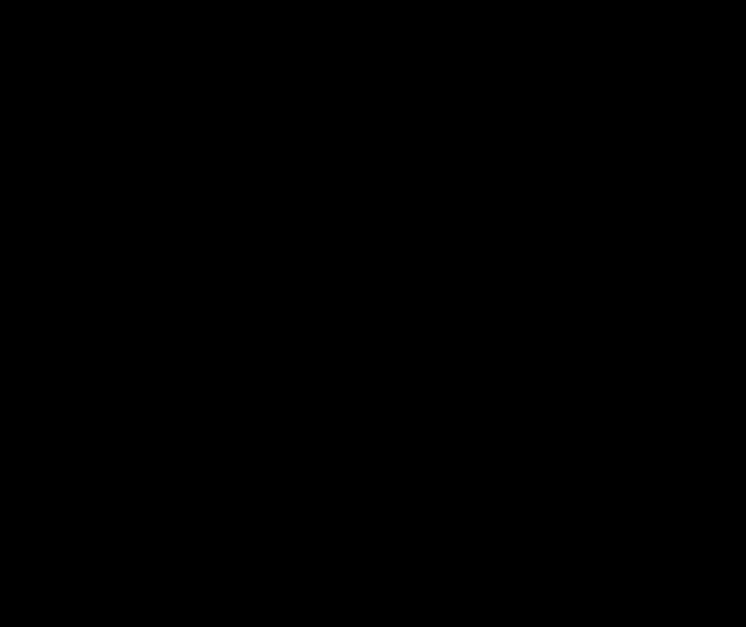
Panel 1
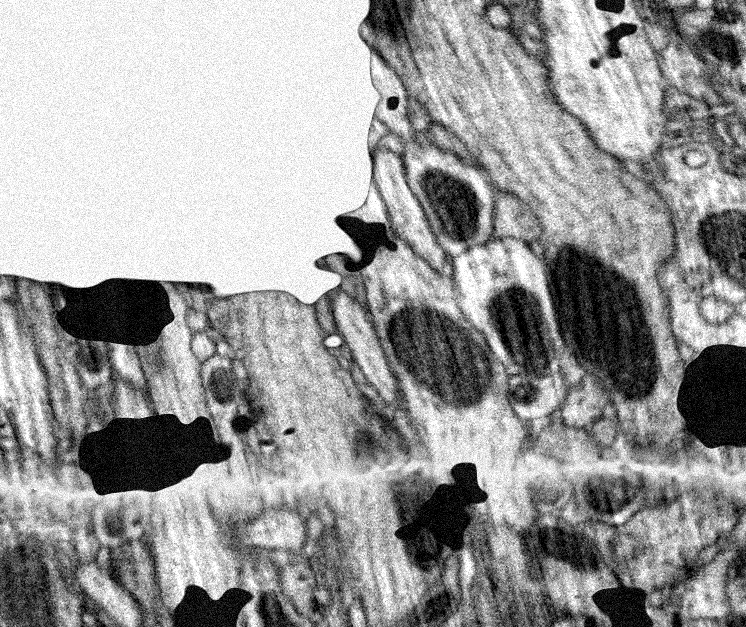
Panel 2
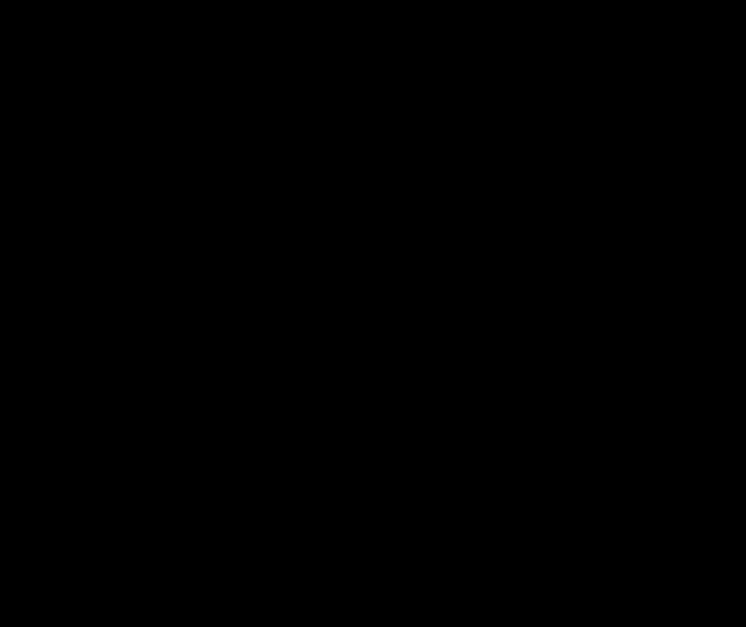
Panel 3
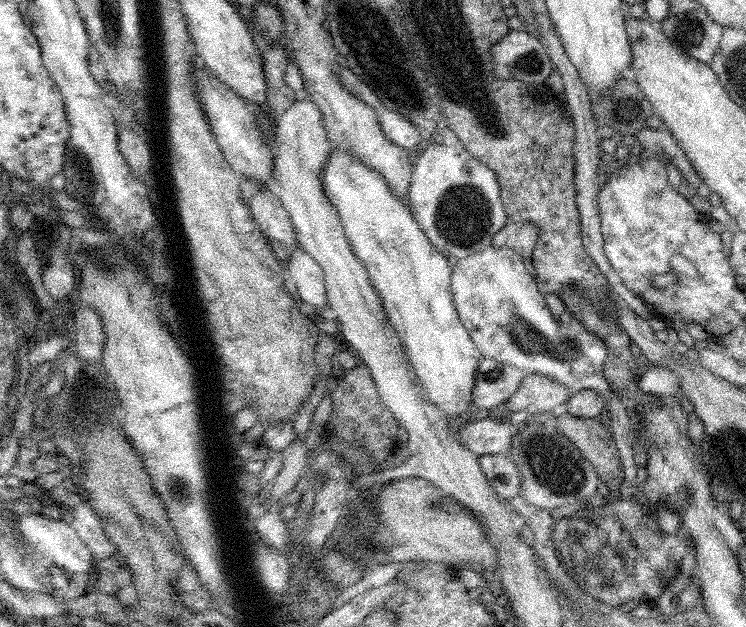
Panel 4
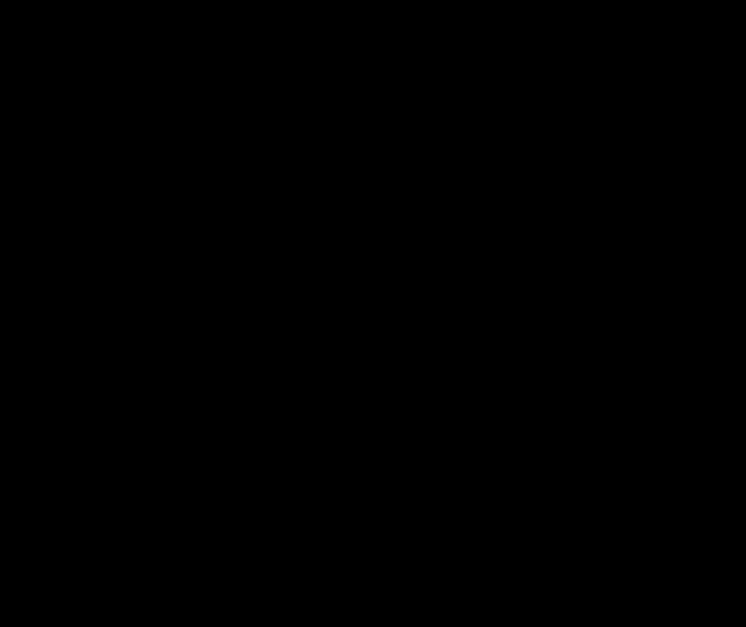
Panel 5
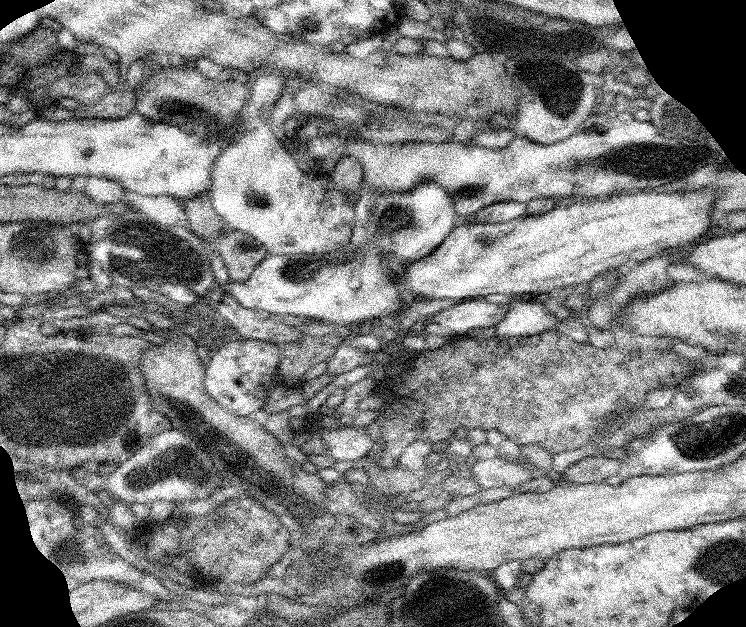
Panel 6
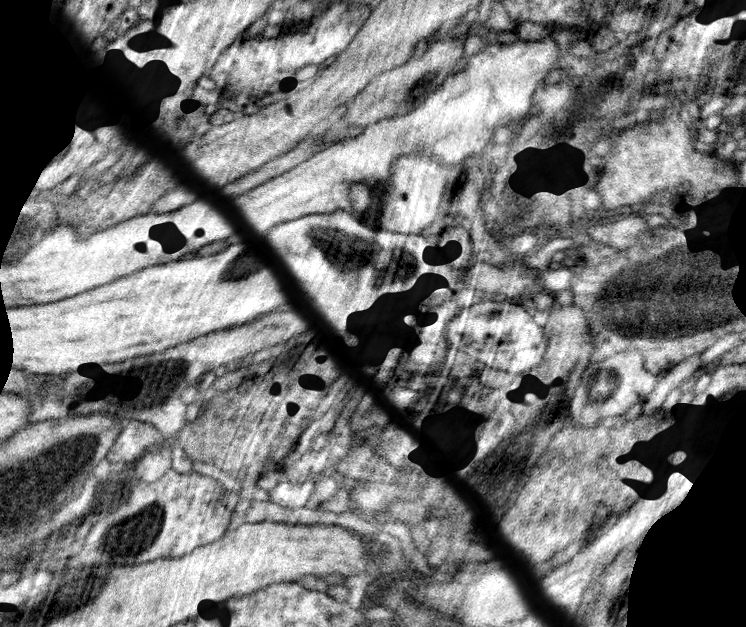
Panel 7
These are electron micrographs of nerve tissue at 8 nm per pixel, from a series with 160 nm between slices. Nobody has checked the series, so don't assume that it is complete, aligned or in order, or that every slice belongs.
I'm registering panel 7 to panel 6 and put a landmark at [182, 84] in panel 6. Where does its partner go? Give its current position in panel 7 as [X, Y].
[448, 33]

